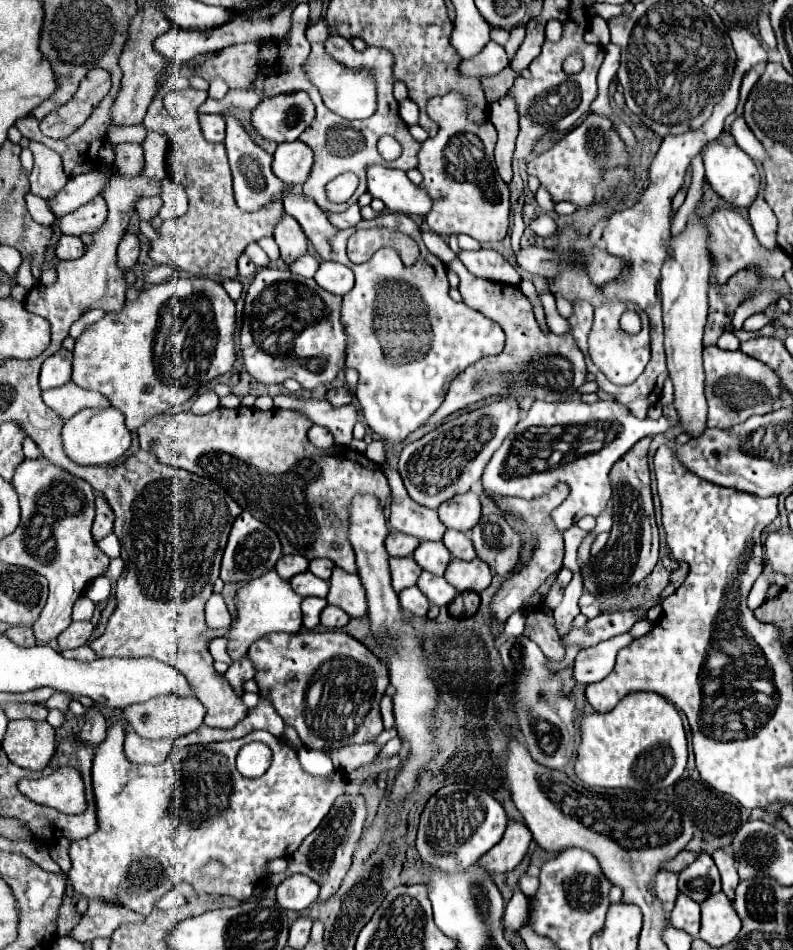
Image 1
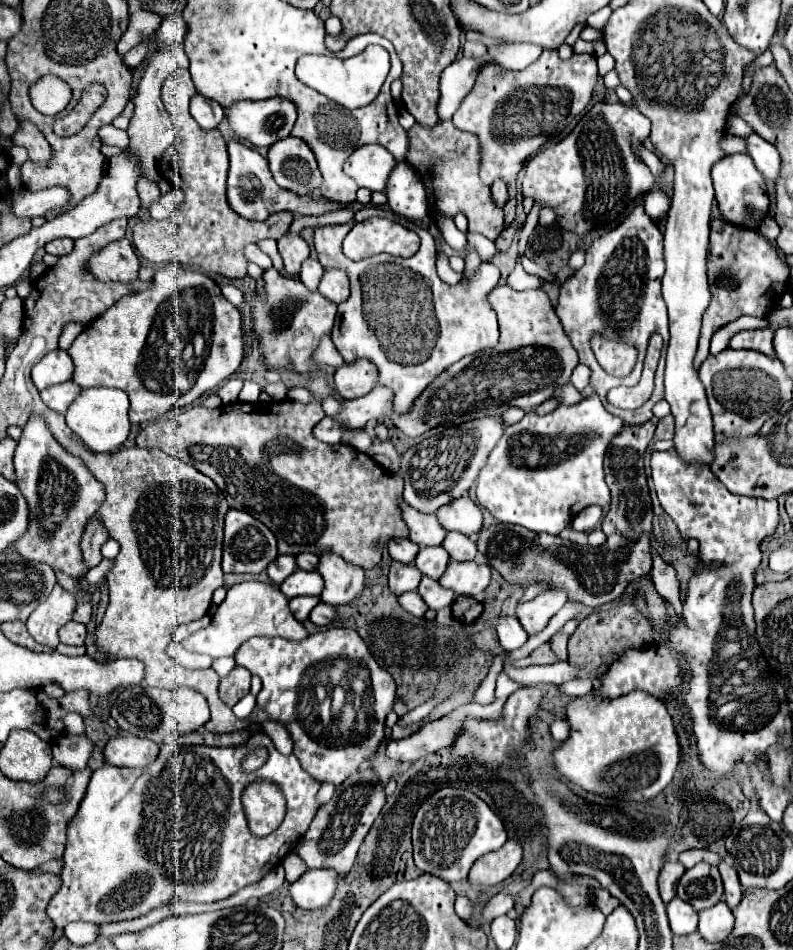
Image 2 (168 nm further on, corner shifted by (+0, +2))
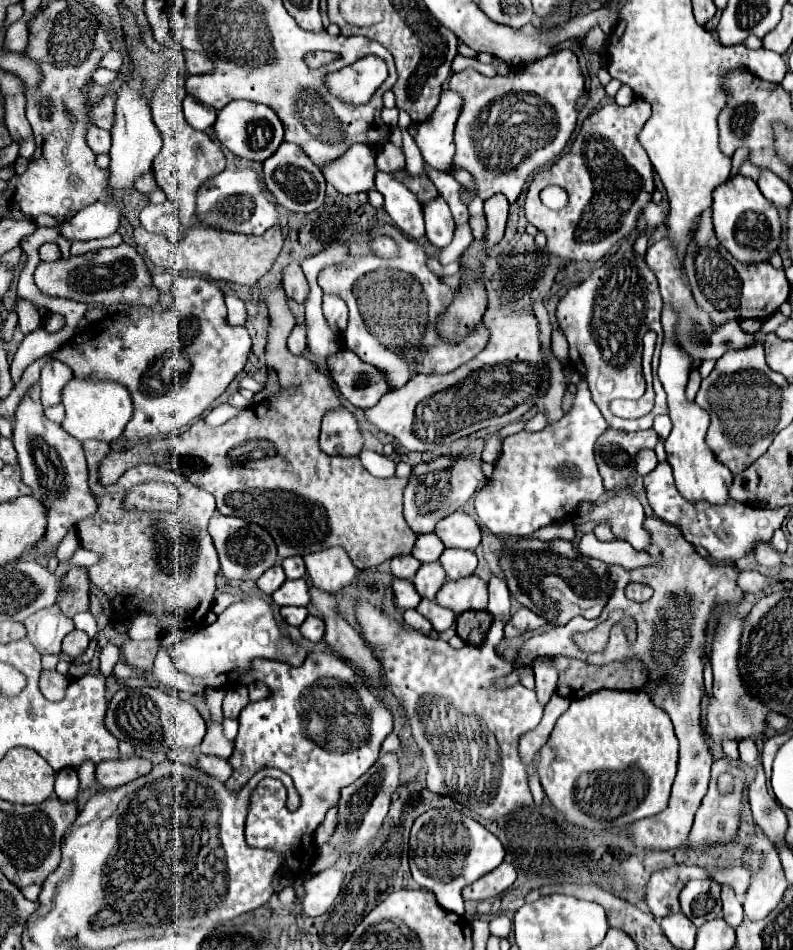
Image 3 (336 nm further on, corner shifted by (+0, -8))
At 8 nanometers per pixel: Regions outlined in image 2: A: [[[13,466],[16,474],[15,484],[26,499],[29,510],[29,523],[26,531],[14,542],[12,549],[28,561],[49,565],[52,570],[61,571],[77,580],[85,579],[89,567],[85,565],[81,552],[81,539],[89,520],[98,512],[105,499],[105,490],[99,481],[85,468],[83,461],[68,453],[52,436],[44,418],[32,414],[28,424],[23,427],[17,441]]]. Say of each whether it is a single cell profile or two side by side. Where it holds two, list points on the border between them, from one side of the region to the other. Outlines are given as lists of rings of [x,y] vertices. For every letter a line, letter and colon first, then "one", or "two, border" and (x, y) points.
A: one

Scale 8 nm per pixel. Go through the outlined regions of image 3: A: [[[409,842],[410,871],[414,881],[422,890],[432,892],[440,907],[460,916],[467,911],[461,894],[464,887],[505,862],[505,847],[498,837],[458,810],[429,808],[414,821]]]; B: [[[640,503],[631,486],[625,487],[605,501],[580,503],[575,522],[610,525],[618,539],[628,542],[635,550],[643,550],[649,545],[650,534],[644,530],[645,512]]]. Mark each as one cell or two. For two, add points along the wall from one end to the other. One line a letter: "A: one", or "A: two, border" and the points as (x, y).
A: one
B: one

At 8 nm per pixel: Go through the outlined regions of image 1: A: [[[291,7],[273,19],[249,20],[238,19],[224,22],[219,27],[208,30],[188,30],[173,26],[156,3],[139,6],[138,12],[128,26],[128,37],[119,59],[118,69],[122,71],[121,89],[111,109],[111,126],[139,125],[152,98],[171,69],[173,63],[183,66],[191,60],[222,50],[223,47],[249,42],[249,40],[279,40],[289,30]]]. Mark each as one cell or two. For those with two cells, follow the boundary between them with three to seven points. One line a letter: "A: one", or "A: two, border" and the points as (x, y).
A: two, border (172, 27), (161, 32), (152, 41), (153, 47), (172, 63)

